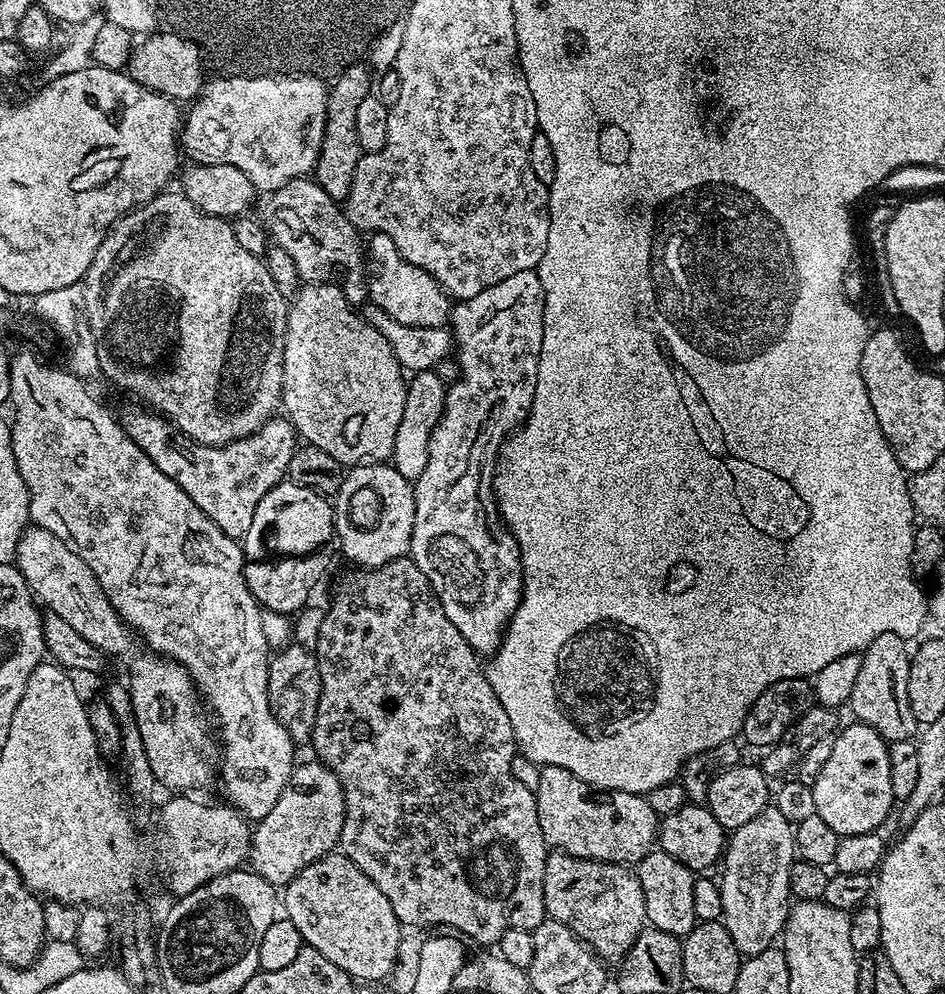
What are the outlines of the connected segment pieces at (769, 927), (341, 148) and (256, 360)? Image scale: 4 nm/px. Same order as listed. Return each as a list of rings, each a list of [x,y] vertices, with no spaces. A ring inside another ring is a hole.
[[[775,806],[764,808],[762,814],[758,814],[758,818],[750,818],[746,826],[731,829],[722,857],[724,873],[718,876],[718,883],[722,894],[722,923],[730,938],[734,938],[734,946],[741,957],[762,954],[762,950],[773,947],[783,933],[790,907],[790,870],[797,859],[794,825],[782,818],[782,810]]]
[[[353,69],[352,72],[349,71],[349,72],[347,73],[347,75],[344,75],[344,79],[340,80],[340,84],[339,84],[339,85],[333,85],[332,87],[329,87],[329,89],[328,89],[328,109],[326,110],[326,118],[324,119],[324,137],[322,138],[322,146],[320,147],[320,153],[318,154],[318,162],[316,163],[316,171],[315,171],[315,173],[314,173],[314,179],[315,179],[316,183],[318,183],[318,184],[320,184],[320,185],[322,186],[322,190],[326,190],[326,194],[330,194],[330,198],[331,198],[332,200],[337,201],[337,202],[344,202],[344,201],[347,201],[348,195],[350,194],[350,186],[351,186],[352,183],[354,182],[354,170],[358,170],[358,162],[360,161],[360,158],[361,158],[361,155],[362,155],[361,150],[360,150],[360,147],[359,147],[358,144],[357,144],[357,142],[358,142],[358,133],[356,133],[355,130],[354,130],[354,125],[357,124],[357,113],[356,113],[355,110],[356,110],[356,108],[357,108],[357,106],[358,106],[358,102],[360,101],[360,97],[369,95],[368,91],[366,90],[366,82],[367,82],[367,81],[369,81],[369,79],[365,76],[365,71],[363,71],[362,69]],[[338,118],[340,118],[340,122],[341,122],[341,124],[342,124],[342,126],[343,126],[343,127],[339,130],[339,132],[338,132]],[[337,132],[338,132],[338,134],[339,134],[339,136],[340,136],[340,138],[341,138],[341,140],[338,140],[338,141],[336,141],[335,138],[334,138],[334,136],[337,134]]]
[[[165,190],[150,202],[132,209],[109,228],[82,281],[86,294],[86,318],[90,334],[94,334],[100,371],[105,381],[113,380],[122,391],[137,396],[141,405],[169,420],[179,432],[183,432],[197,444],[229,444],[232,440],[246,438],[257,432],[267,420],[277,415],[281,407],[284,335],[289,301],[278,294],[278,286],[274,286],[274,278],[270,278],[270,270],[263,259],[250,254],[250,250],[245,250],[238,238],[234,238],[234,230],[225,217],[206,214],[198,206],[194,206],[194,202],[190,202],[183,191],[172,191]]]

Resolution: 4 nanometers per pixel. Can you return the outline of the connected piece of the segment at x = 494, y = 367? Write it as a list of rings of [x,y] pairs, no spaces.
[[[539,271],[519,272],[510,274],[510,278],[502,278],[489,288],[481,287],[480,292],[473,294],[469,300],[464,300],[460,305],[458,303],[451,309],[450,331],[454,345],[454,359],[460,363],[460,380],[456,380],[447,385],[448,393],[444,399],[444,412],[440,415],[440,421],[434,426],[430,446],[428,447],[428,457],[426,458],[426,470],[414,482],[414,530],[410,538],[408,547],[410,558],[426,574],[426,578],[432,587],[432,593],[436,595],[436,601],[442,606],[446,618],[458,626],[462,638],[471,646],[477,654],[495,653],[501,639],[502,633],[508,626],[509,620],[516,613],[516,607],[519,606],[524,595],[524,568],[520,565],[520,548],[516,544],[515,538],[507,531],[492,533],[492,527],[498,524],[497,517],[490,507],[490,492],[484,489],[484,483],[489,483],[489,469],[493,467],[494,461],[499,457],[502,443],[507,441],[519,429],[520,425],[528,418],[528,411],[532,409],[534,402],[534,390],[538,386],[538,362],[542,354],[542,334],[544,333],[544,291],[540,281]]]

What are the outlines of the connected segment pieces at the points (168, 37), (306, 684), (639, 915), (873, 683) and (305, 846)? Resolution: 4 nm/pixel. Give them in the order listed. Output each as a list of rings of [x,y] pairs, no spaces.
[[[157,30],[153,36],[146,37],[141,44],[139,41],[133,47],[132,57],[128,59],[126,71],[139,84],[158,94],[168,96],[177,102],[191,102],[199,96],[201,88],[206,83],[206,73],[204,74],[204,64],[200,61],[200,52],[202,56],[199,43],[180,37],[178,34]]]
[[[295,642],[281,647],[280,652],[268,661],[268,697],[270,710],[282,726],[286,726],[286,734],[290,734],[293,744],[307,745],[312,739],[314,718],[318,714],[318,698],[322,690],[322,678],[318,670],[315,651],[311,647],[303,648]]]
[[[562,850],[549,853],[543,875],[544,909],[547,917],[566,925],[602,960],[623,960],[645,927],[645,898],[641,880],[629,865],[580,859]]]
[[[878,634],[874,642],[865,648],[862,653],[862,667],[858,674],[858,679],[854,685],[854,694],[850,694],[847,707],[852,708],[852,712],[859,723],[870,726],[878,730],[878,734],[883,740],[889,742],[894,740],[912,740],[917,735],[918,725],[914,718],[914,710],[910,710],[910,694],[906,694],[906,682],[910,678],[909,645],[898,634]]]
[[[319,762],[297,763],[266,818],[255,821],[250,832],[247,863],[266,882],[289,884],[310,862],[329,855],[339,845],[344,821],[344,795],[338,778]]]

